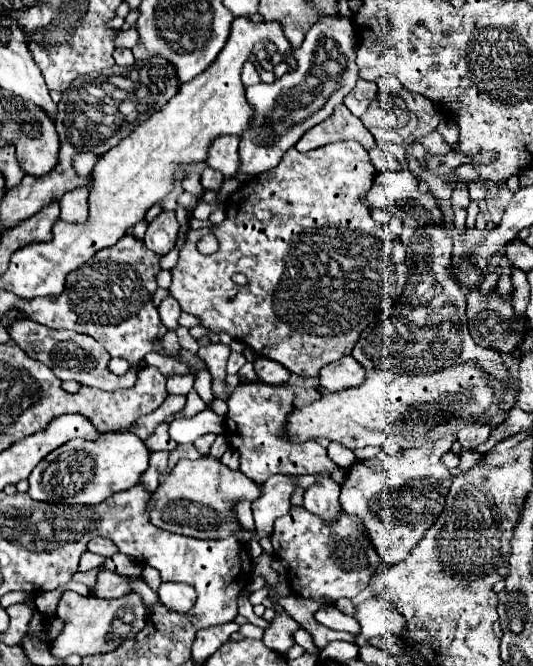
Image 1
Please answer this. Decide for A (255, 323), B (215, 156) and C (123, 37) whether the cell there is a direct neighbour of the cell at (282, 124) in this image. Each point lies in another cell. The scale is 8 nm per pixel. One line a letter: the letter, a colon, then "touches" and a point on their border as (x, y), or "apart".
A: touches (275, 166)
B: touches (238, 154)
C: apart

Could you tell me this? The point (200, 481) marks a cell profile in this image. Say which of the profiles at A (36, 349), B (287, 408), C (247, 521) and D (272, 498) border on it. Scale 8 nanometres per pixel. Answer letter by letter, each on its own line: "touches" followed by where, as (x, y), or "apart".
A: apart
B: touches (249, 477)
C: touches (235, 511)
D: touches (259, 496)

